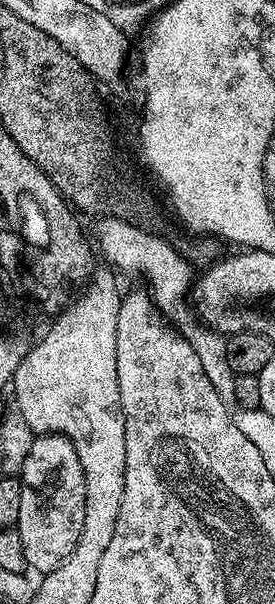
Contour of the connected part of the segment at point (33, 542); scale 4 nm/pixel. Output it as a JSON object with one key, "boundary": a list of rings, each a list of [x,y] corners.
{"boundary":[[[47,432],[32,437],[29,449],[25,452],[25,461],[21,464],[19,479],[21,493],[19,494],[19,518],[16,530],[23,541],[23,554],[27,554],[29,568],[37,574],[44,574],[55,570],[68,558],[71,550],[79,542],[79,534],[83,534],[83,518],[85,517],[85,475],[83,466],[79,462],[79,454],[75,454],[75,446],[60,432]]]}

